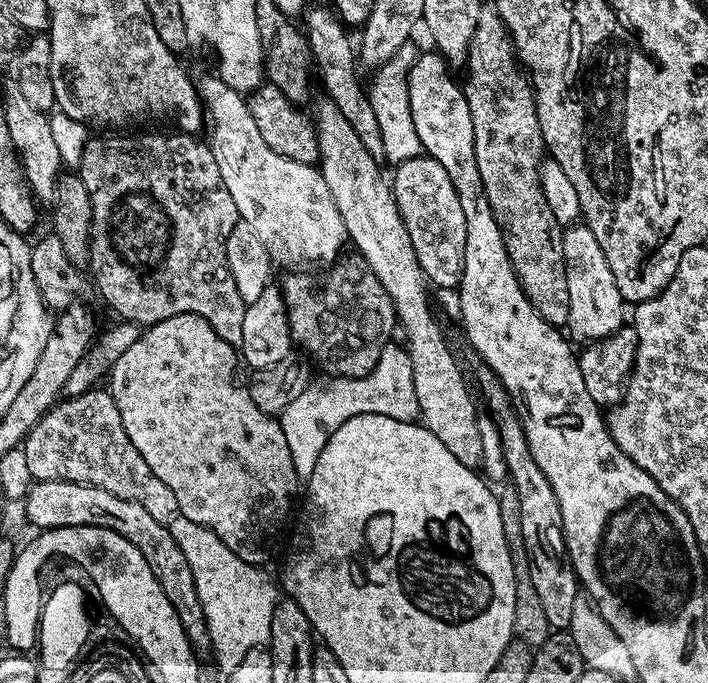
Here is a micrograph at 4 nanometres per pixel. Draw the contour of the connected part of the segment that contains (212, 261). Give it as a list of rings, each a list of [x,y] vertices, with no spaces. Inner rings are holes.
[[[172,130],[169,136],[160,132],[144,132],[141,136],[124,136],[128,134],[93,135],[82,150],[82,162],[78,175],[90,194],[90,210],[92,211],[92,229],[90,230],[90,252],[88,268],[96,279],[96,288],[100,296],[117,312],[121,321],[137,326],[157,324],[166,318],[174,318],[178,314],[198,314],[198,318],[206,318],[214,328],[214,334],[228,344],[239,346],[242,342],[242,318],[245,304],[242,294],[238,294],[238,286],[234,286],[234,274],[230,274],[230,266],[226,262],[226,238],[230,238],[230,230],[240,220],[238,206],[234,206],[234,198],[230,198],[230,190],[226,190],[226,182],[222,182],[222,173],[218,170],[218,162],[214,162],[212,149],[199,135]]]

